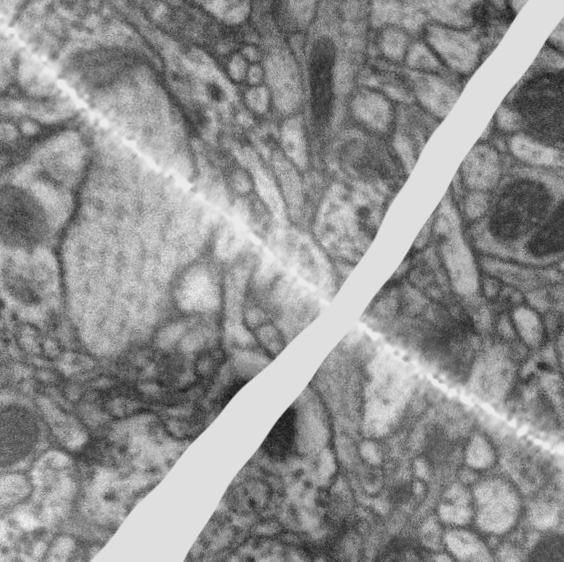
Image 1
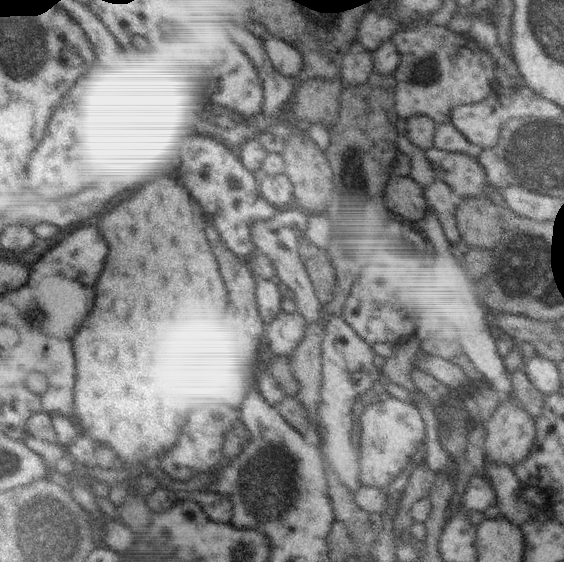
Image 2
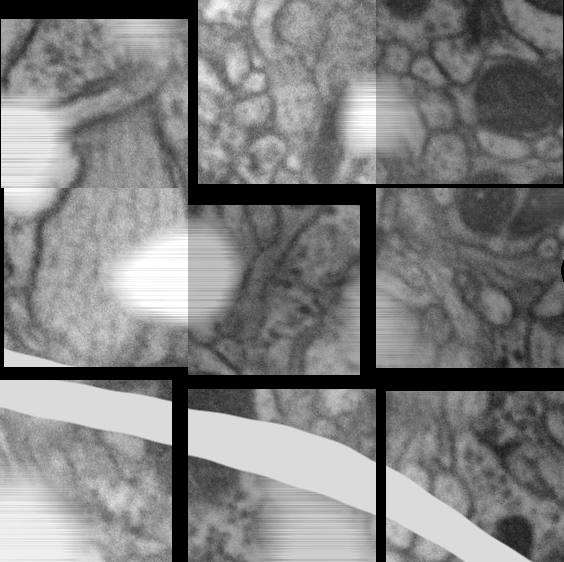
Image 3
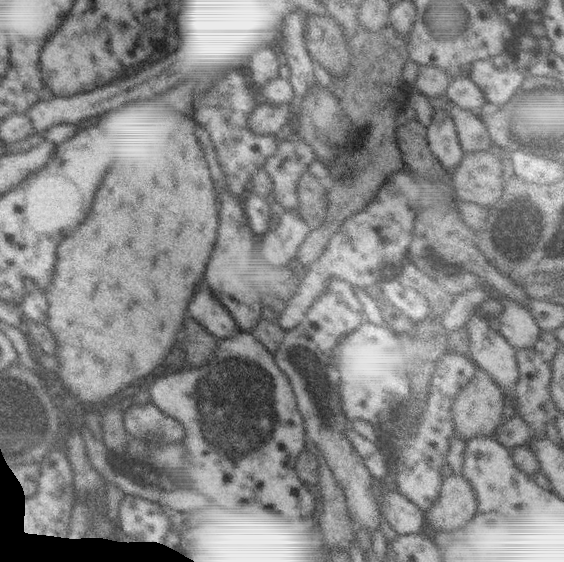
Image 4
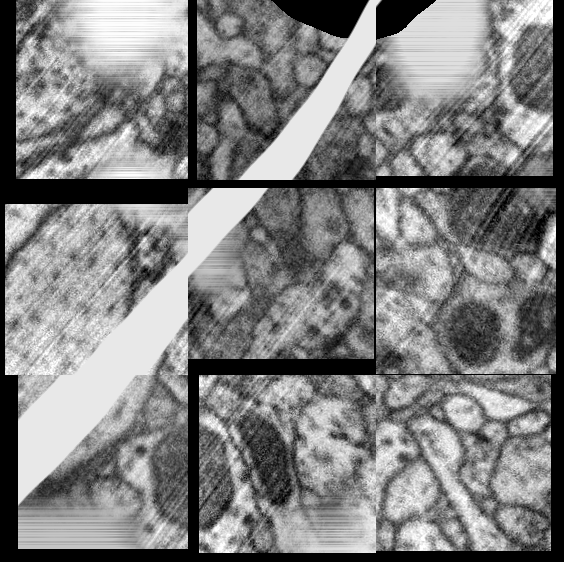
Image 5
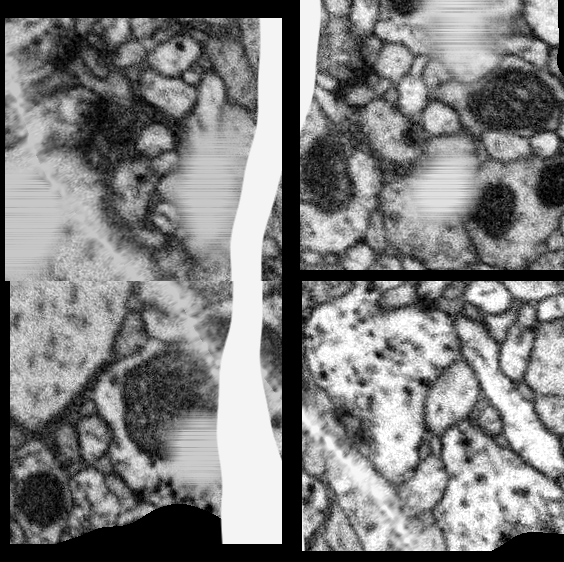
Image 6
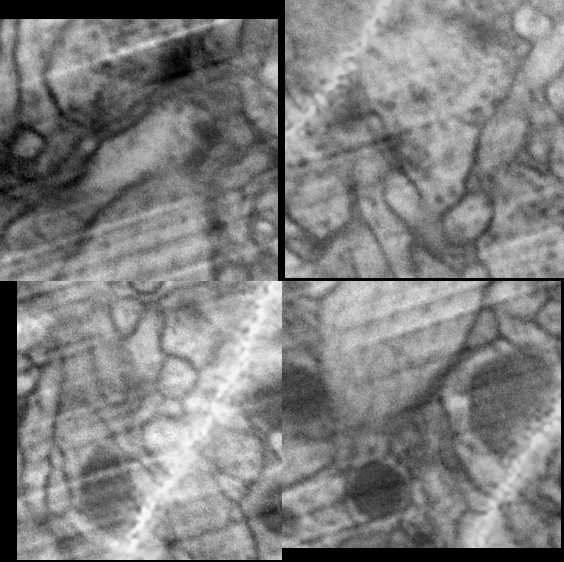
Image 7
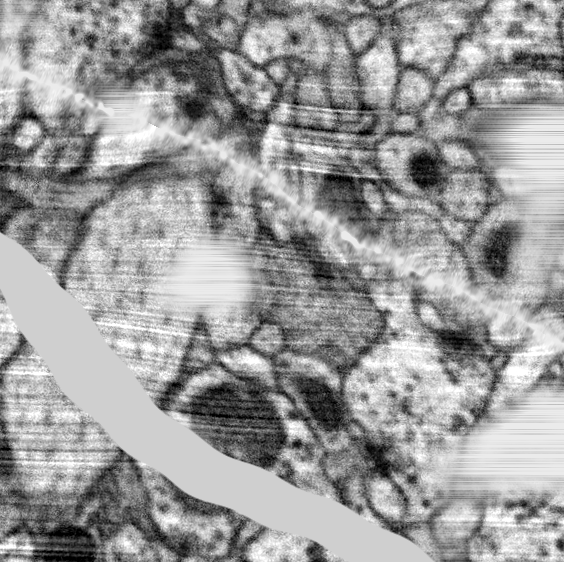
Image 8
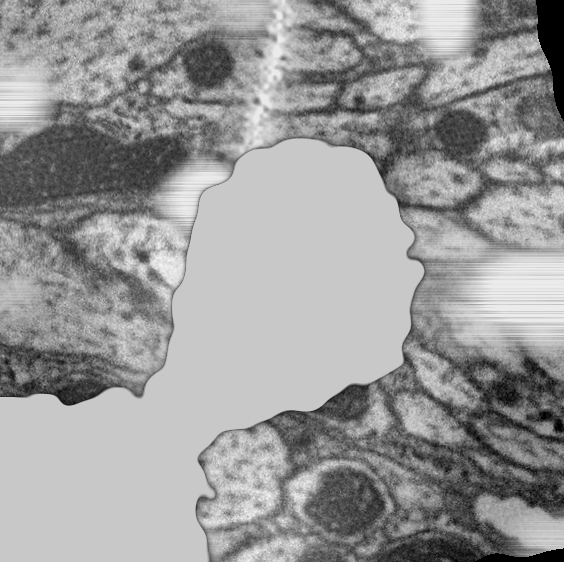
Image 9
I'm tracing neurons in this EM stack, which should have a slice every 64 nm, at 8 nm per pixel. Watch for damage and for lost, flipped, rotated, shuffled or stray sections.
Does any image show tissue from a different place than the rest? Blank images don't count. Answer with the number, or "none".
9

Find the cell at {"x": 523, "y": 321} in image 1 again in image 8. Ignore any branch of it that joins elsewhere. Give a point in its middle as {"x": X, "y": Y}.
{"x": 505, "y": 333}

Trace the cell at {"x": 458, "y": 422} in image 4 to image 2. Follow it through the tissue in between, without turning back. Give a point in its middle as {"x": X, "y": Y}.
{"x": 511, "y": 432}

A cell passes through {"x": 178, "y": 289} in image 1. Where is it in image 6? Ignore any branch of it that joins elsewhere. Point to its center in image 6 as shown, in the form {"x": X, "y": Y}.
{"x": 170, "y": 329}

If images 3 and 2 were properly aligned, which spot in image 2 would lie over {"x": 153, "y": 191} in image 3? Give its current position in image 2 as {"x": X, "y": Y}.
{"x": 186, "y": 284}

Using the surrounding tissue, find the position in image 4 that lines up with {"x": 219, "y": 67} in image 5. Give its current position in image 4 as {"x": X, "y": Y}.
{"x": 288, "y": 19}

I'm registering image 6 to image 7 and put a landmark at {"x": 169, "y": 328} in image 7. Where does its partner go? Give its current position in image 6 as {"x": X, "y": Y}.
{"x": 383, "y": 13}

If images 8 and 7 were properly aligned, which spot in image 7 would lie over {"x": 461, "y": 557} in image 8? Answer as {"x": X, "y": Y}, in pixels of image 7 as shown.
{"x": 471, "y": 255}

